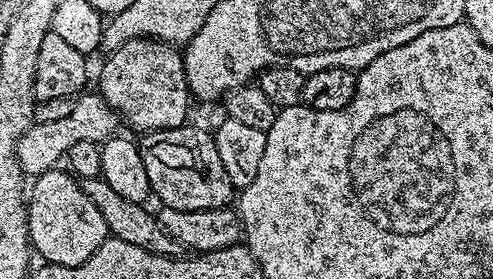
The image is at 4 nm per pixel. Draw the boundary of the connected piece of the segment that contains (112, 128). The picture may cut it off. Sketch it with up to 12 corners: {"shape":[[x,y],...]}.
{"shape":[[99,94],[19,138],[26,177],[52,172],[75,142],[101,144],[119,117]]}

